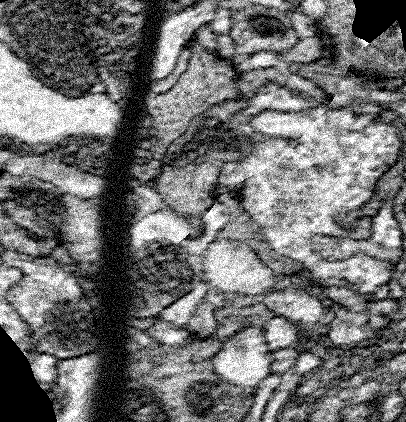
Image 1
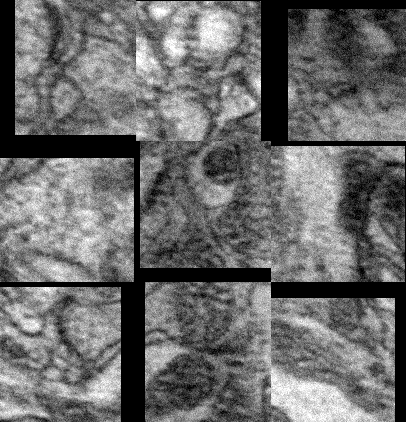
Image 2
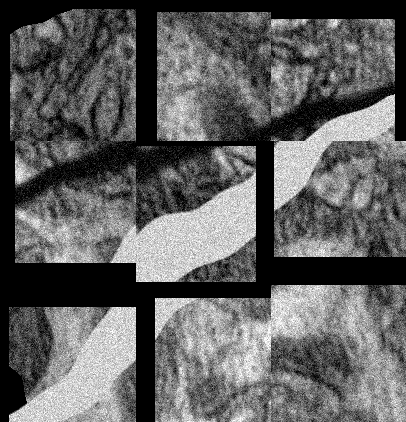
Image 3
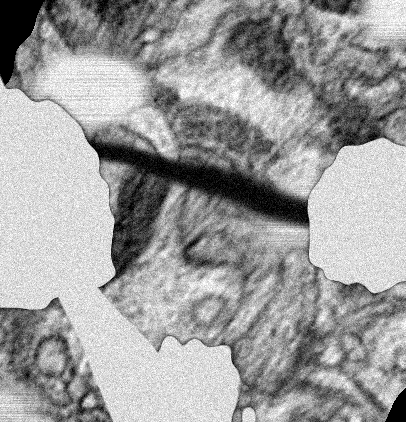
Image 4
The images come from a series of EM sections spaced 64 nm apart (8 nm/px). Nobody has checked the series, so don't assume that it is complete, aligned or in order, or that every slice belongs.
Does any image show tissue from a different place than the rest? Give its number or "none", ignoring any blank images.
none

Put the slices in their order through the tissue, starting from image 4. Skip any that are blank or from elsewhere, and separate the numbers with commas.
4, 3, 2, 1

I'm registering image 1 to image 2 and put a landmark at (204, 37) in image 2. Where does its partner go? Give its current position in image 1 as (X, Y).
(253, 359)

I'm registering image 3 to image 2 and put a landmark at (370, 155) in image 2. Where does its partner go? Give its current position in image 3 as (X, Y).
(335, 364)

